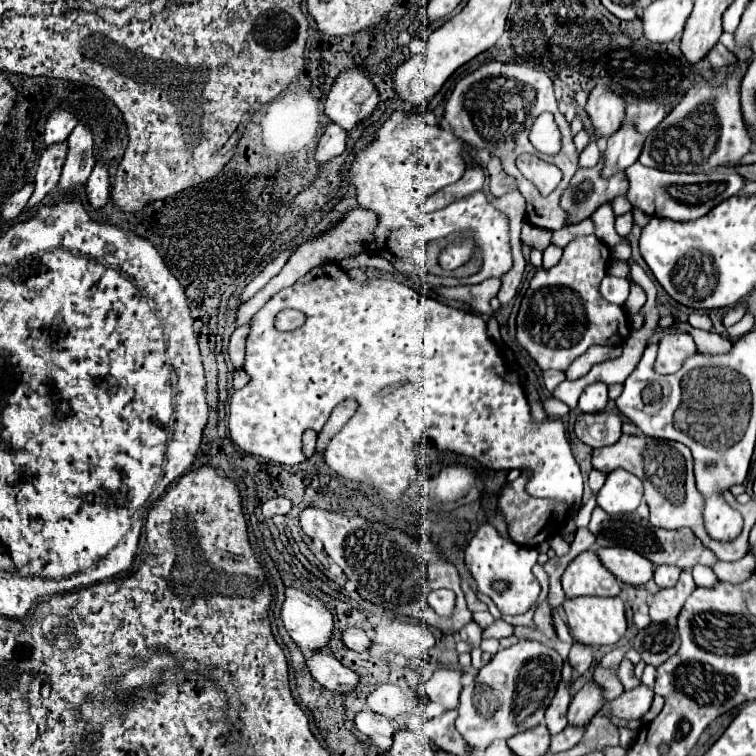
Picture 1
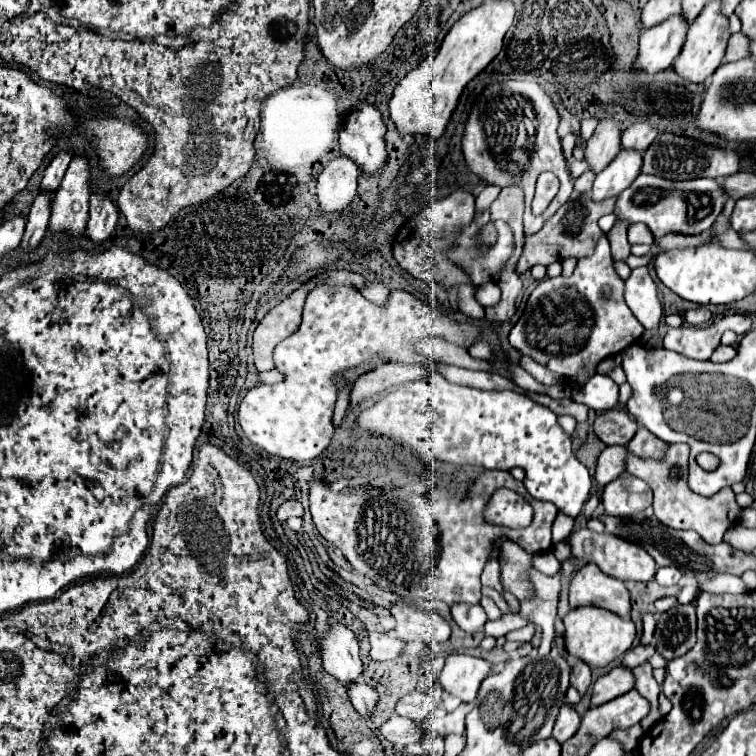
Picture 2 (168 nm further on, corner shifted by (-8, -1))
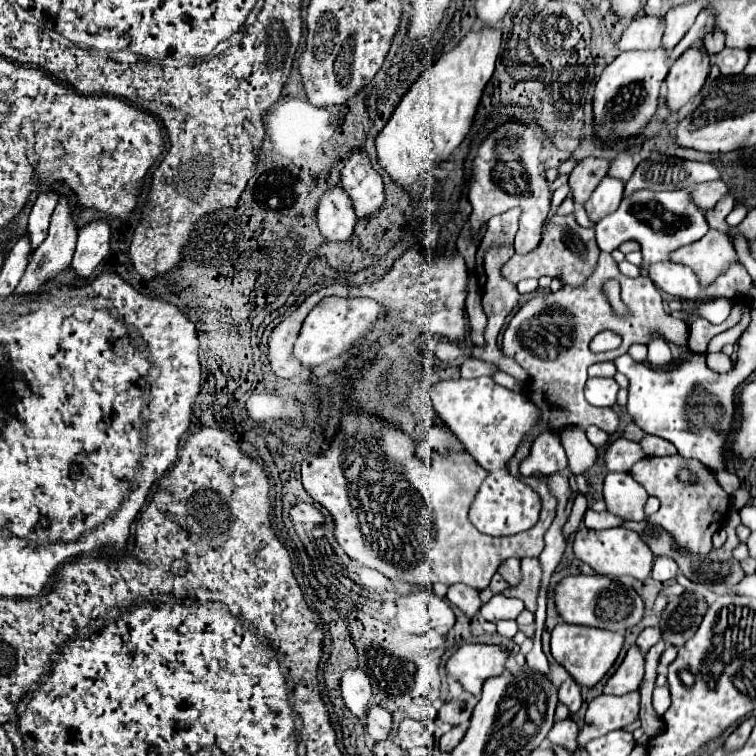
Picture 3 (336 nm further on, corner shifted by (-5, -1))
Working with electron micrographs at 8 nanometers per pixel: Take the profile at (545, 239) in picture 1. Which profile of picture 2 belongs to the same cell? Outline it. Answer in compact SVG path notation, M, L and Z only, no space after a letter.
M582 193L578 195L574 201L566 201L558 211L556 215L534 235L530 235L526 239L526 245L524 245L524 253L518 261L518 273L524 273L526 269L530 269L532 265L536 263L542 263L542 265L550 265L554 261L562 261L566 257L584 257L584 255L592 255L592 249L594 249L594 243L600 235L604 235L598 227L598 219L606 213L614 213L614 207L616 207L616 199L618 197L608 197L604 201L592 201L590 195Z

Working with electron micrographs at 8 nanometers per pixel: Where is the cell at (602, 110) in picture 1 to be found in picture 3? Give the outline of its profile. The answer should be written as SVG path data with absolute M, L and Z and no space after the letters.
M583 159L577 163L577 167L569 175L569 187L571 187L571 197L575 203L585 203L595 187L601 183L601 179L607 175L609 161L607 159Z

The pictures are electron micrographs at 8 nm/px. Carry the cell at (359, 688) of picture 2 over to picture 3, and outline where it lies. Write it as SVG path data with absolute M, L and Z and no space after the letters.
M371 707L369 713L367 713L365 727L367 727L369 735L375 741L385 741L389 737L389 733L391 733L391 727L393 727L391 713L385 711L385 709L381 709L381 707Z

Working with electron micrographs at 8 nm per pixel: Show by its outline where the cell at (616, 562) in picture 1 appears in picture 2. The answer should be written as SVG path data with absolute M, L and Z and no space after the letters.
M576 529L568 537L568 545L570 545L570 551L574 557L578 557L578 559L584 557L586 561L596 563L606 575L622 579L622 581L652 581L656 571L658 571L656 561L644 549L640 549L638 545L632 545L620 537L612 537L610 533Z

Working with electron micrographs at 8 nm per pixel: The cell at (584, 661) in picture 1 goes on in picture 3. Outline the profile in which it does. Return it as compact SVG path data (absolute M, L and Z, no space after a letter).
M571 677L559 687L559 701L569 707L569 713L579 711L579 707L581 707L581 687Z

